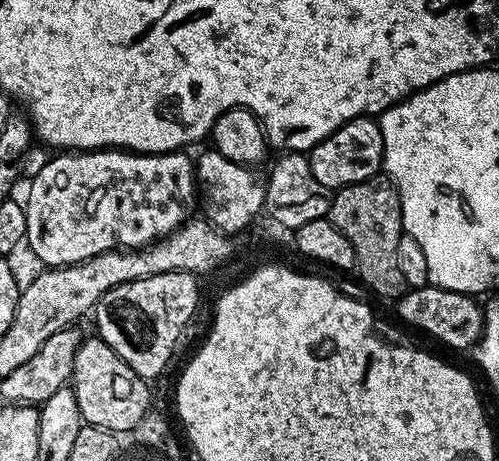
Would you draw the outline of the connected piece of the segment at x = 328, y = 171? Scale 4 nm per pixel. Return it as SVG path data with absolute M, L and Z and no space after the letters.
M372 116L356 117L346 125L338 127L331 135L327 135L327 139L310 149L307 156L315 179L319 179L319 183L323 183L323 187L331 191L339 190L344 185L354 185L376 178L382 172L385 160L381 126Z

